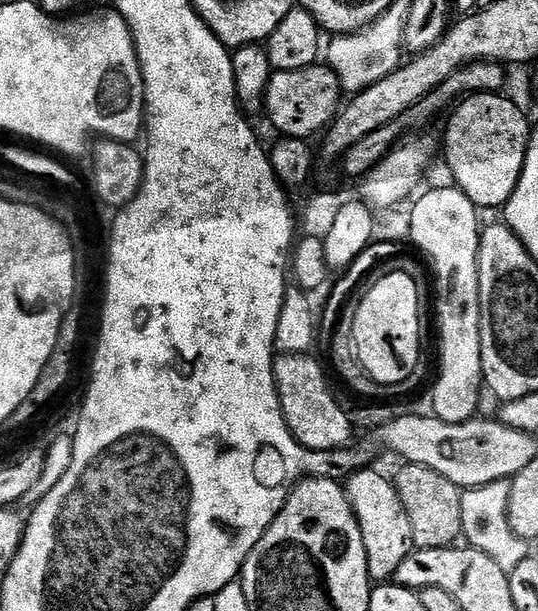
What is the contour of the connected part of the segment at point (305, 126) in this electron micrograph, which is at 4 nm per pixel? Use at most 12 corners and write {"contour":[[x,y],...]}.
{"contour":[[327,65],[276,71],[262,111],[307,140],[332,121],[340,80]]}

